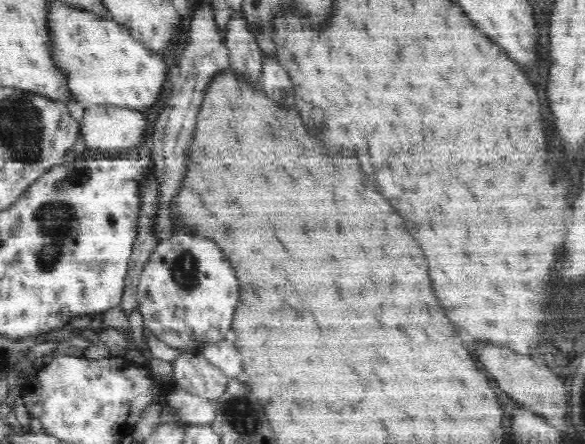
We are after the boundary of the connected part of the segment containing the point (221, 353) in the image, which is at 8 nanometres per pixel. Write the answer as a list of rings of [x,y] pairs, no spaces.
[[[226,340],[215,344],[205,344],[200,350],[201,356],[212,365],[215,365],[229,379],[238,379],[237,377],[243,371],[241,363],[241,353],[235,345]]]

